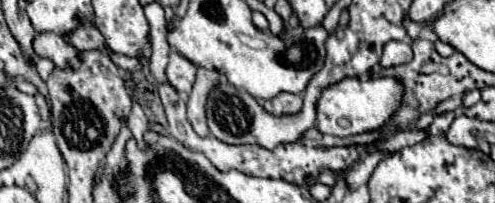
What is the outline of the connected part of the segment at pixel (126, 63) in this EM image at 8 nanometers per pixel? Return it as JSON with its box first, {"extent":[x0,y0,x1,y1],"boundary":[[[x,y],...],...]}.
{"extent":[105,47,141,71],"boundary":[[[105,47],[105,49],[107,49],[107,55],[115,61],[115,65],[117,65],[119,69],[123,69],[123,71],[133,71],[133,69],[139,69],[139,67],[141,67],[141,59],[125,57],[125,55],[115,55],[113,51],[109,51],[109,47]]]}

